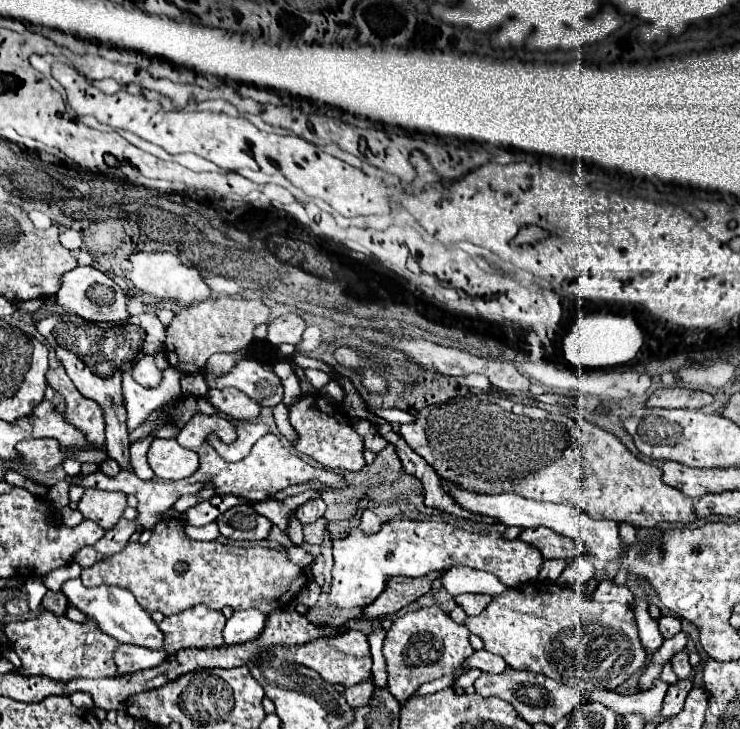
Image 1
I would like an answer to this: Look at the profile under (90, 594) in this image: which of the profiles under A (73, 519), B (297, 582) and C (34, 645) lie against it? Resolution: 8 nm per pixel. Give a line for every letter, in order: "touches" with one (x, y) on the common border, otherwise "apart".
A: apart
B: touches (119, 587)
C: touches (102, 631)

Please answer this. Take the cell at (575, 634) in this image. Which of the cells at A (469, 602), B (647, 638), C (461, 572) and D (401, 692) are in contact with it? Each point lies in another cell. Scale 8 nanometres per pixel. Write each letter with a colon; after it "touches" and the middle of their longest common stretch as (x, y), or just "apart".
A: touches (483, 610)
B: touches (637, 631)
C: touches (502, 593)
D: touches (467, 629)

